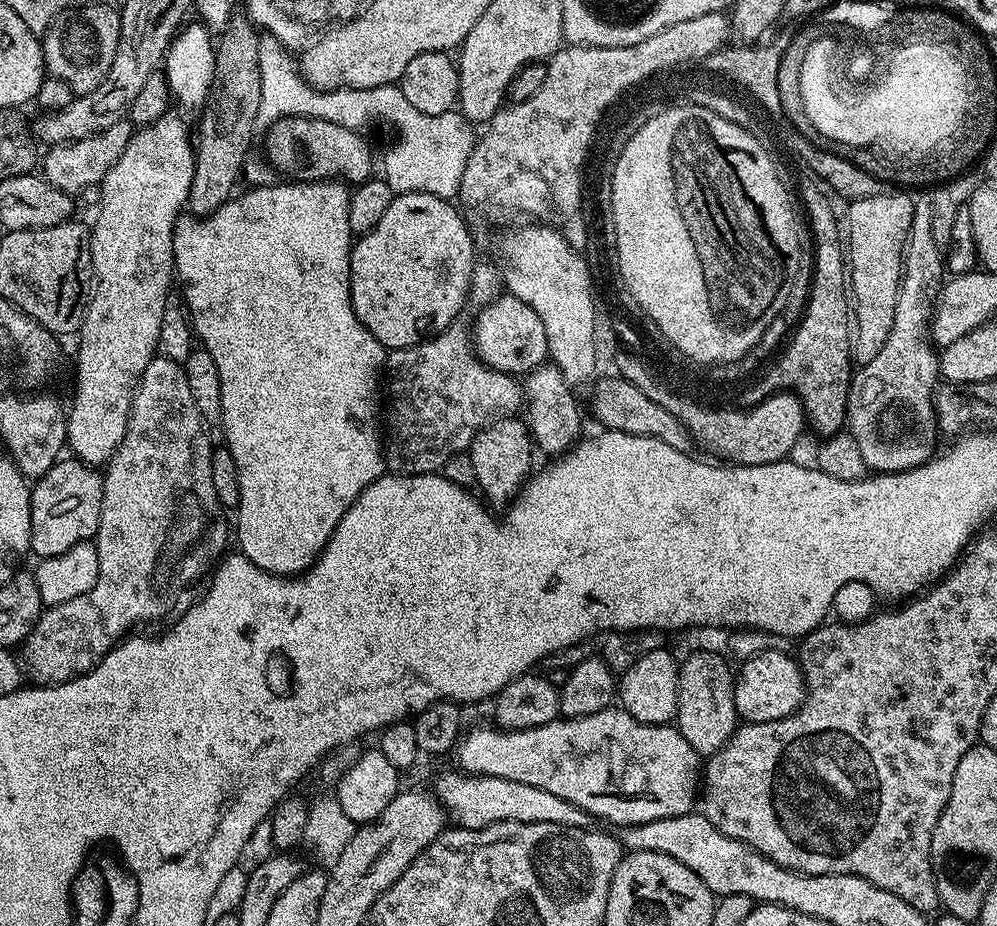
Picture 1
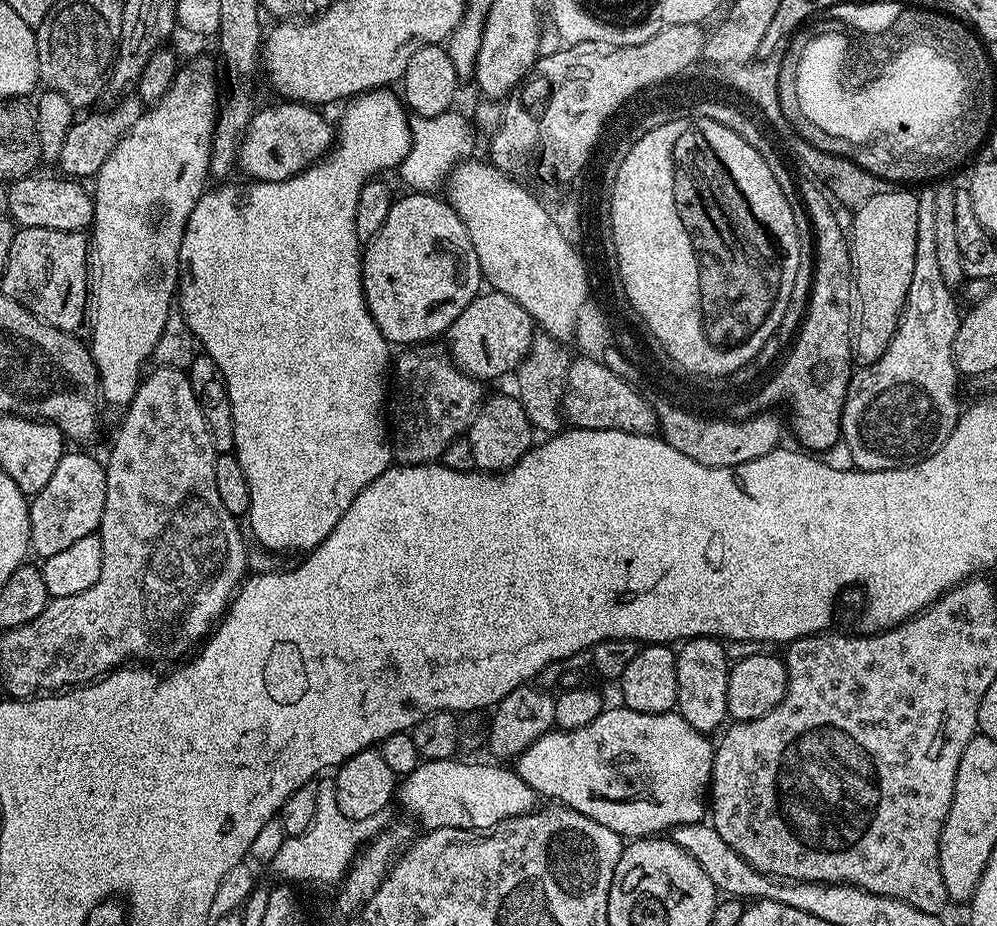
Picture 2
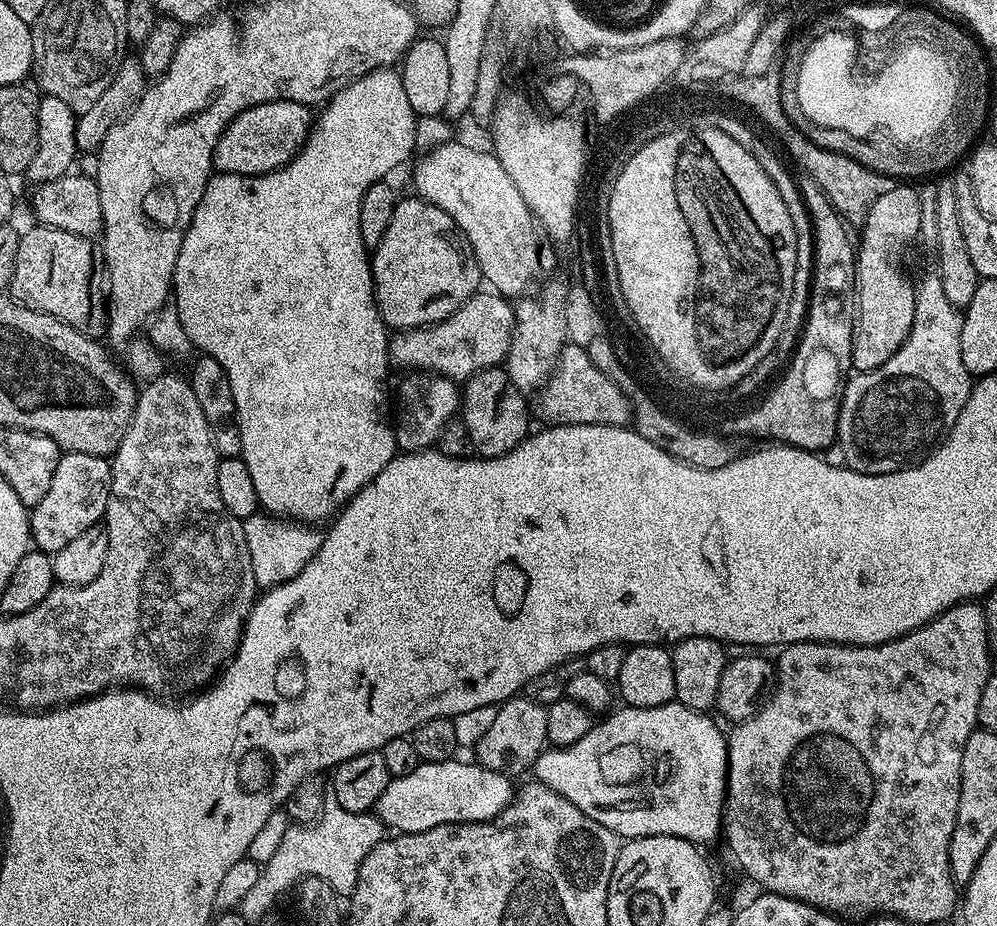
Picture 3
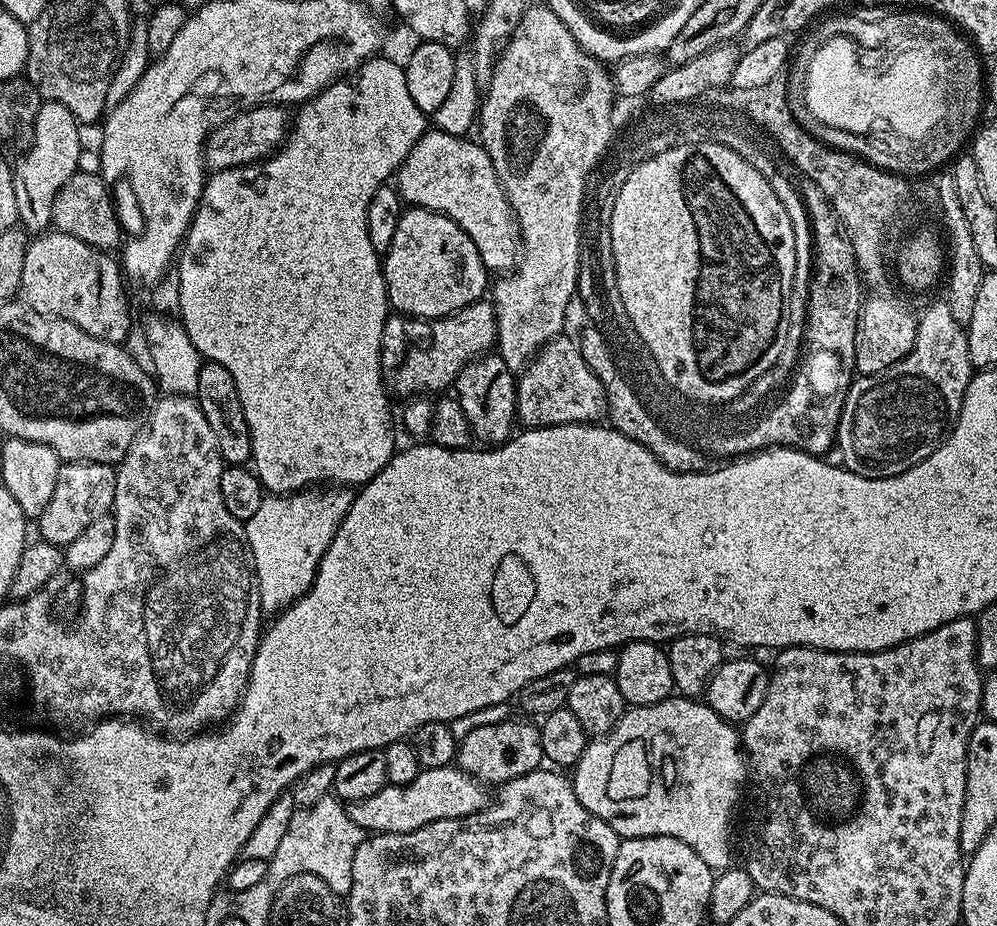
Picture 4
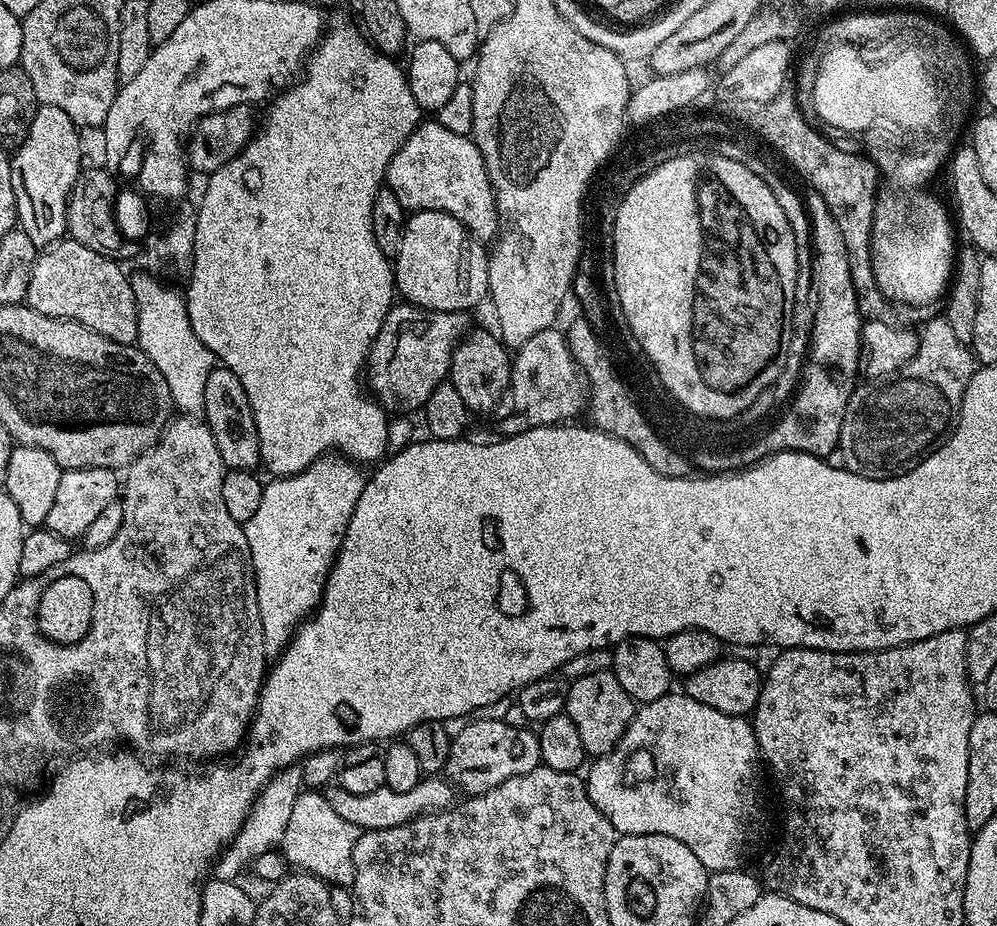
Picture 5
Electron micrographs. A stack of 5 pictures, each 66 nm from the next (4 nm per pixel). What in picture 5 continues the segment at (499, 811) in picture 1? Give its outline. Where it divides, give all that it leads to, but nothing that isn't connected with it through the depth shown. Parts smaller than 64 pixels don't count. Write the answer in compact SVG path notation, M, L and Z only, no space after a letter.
M432 774L421 778L414 790L399 792L389 788L374 790L374 794L350 794L350 790L342 790L339 786L327 789L326 795L330 806L345 822L351 822L361 830L390 830L390 826L402 826L408 820L425 816L427 812L440 812L451 808L454 803L454 788L447 779Z

